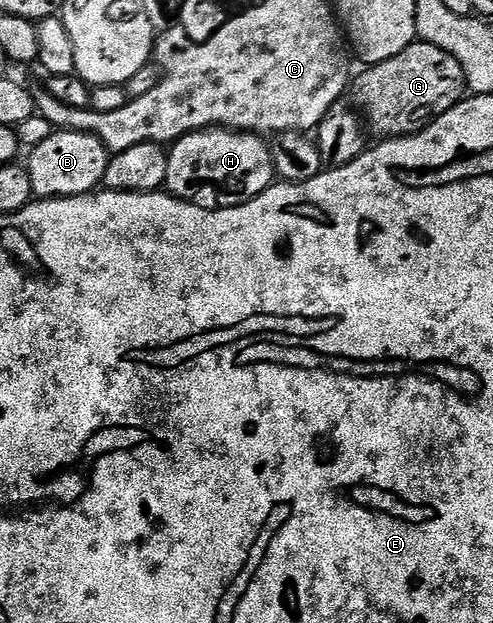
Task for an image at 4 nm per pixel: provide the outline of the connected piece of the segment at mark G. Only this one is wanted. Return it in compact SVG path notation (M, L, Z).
M415 41L403 49L403 53L366 66L364 70L355 79L357 99L365 106L365 119L370 129L381 139L397 139L401 135L419 133L467 95L463 65L459 65L451 53L430 43Z

